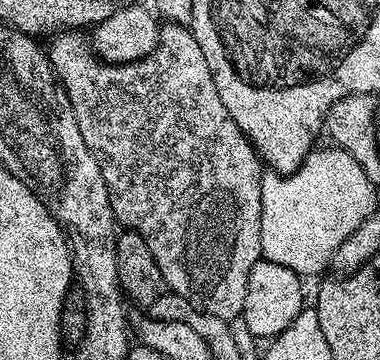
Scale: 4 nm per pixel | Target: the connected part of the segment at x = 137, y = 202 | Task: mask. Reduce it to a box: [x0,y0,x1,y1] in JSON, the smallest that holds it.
[49,23,264,322]

